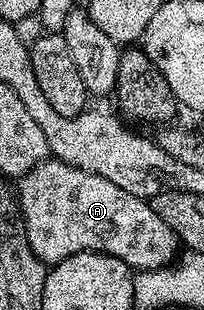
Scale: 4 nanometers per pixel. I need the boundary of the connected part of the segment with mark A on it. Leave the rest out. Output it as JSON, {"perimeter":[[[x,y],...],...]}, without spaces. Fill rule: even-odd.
{"perimeter":[[[39,162],[35,168],[26,171],[19,182],[18,197],[26,224],[26,236],[30,240],[30,248],[34,248],[34,256],[38,256],[45,264],[55,264],[78,252],[89,250],[114,256],[131,266],[133,271],[139,272],[169,265],[177,257],[176,249],[181,249],[180,239],[176,237],[170,224],[166,224],[166,220],[162,220],[162,216],[154,212],[151,201],[130,196],[130,192],[118,188],[118,184],[110,184],[110,180],[94,172],[86,172],[71,162]]]}

